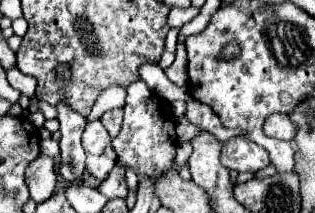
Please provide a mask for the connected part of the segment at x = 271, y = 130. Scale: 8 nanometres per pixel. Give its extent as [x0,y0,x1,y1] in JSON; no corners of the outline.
[264,114,296,140]

